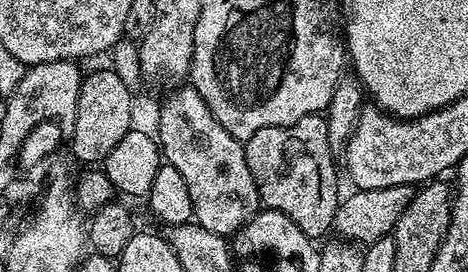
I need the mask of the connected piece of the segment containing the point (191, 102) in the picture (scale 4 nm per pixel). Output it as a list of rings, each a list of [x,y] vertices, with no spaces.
[[[185,84],[174,90],[162,102],[158,110],[158,134],[156,141],[163,159],[188,184],[188,196],[192,196],[193,221],[223,236],[233,236],[242,225],[253,218],[260,206],[258,189],[248,168],[246,147],[233,138],[212,116],[208,104],[196,92],[193,85]]]

